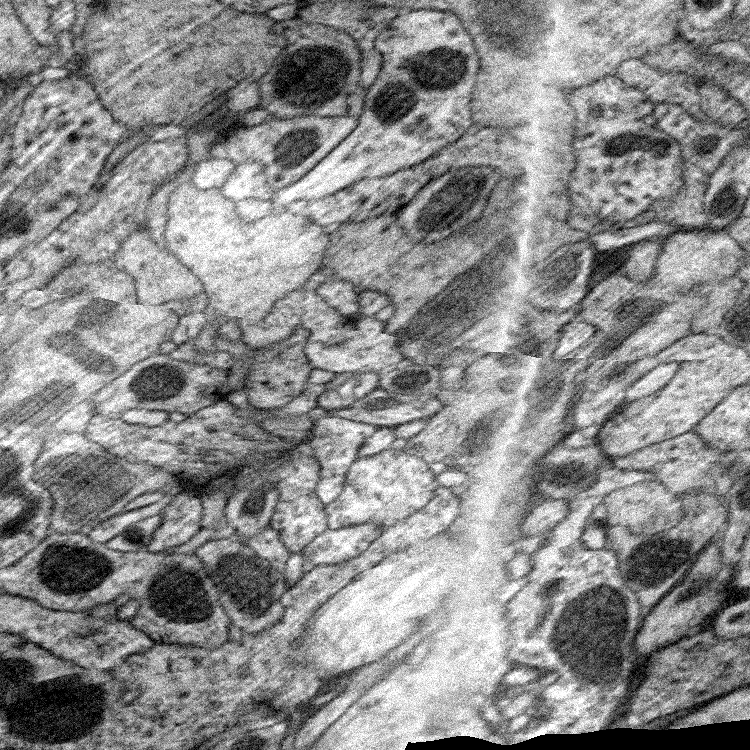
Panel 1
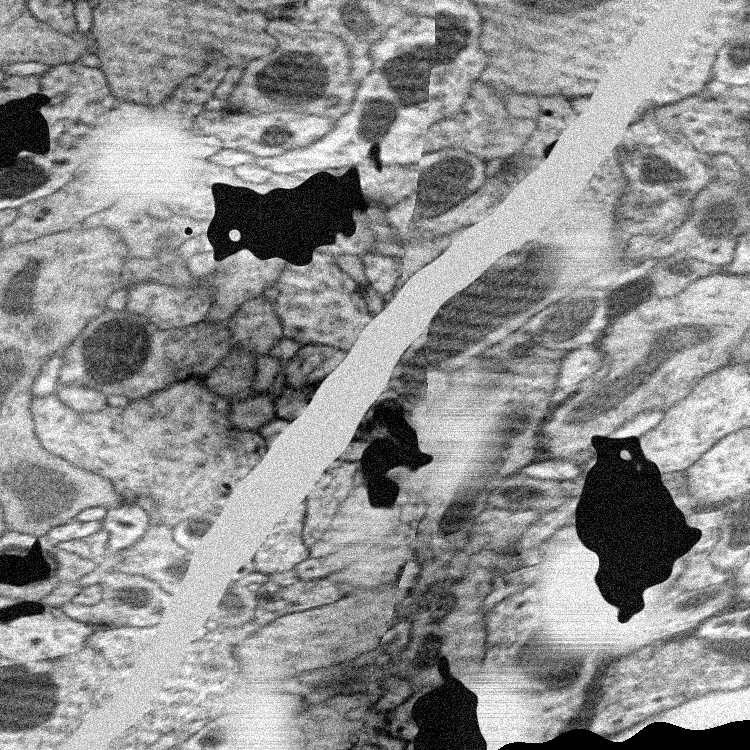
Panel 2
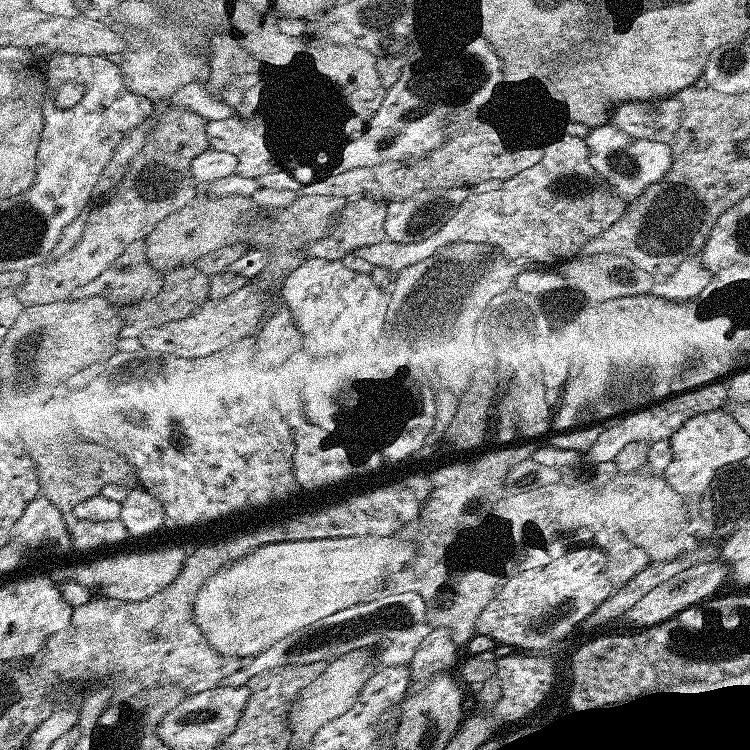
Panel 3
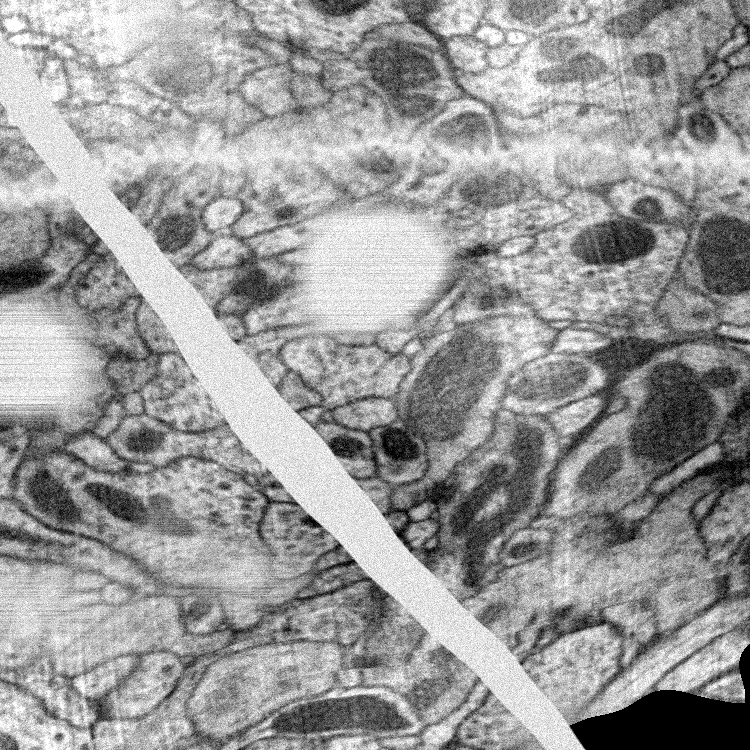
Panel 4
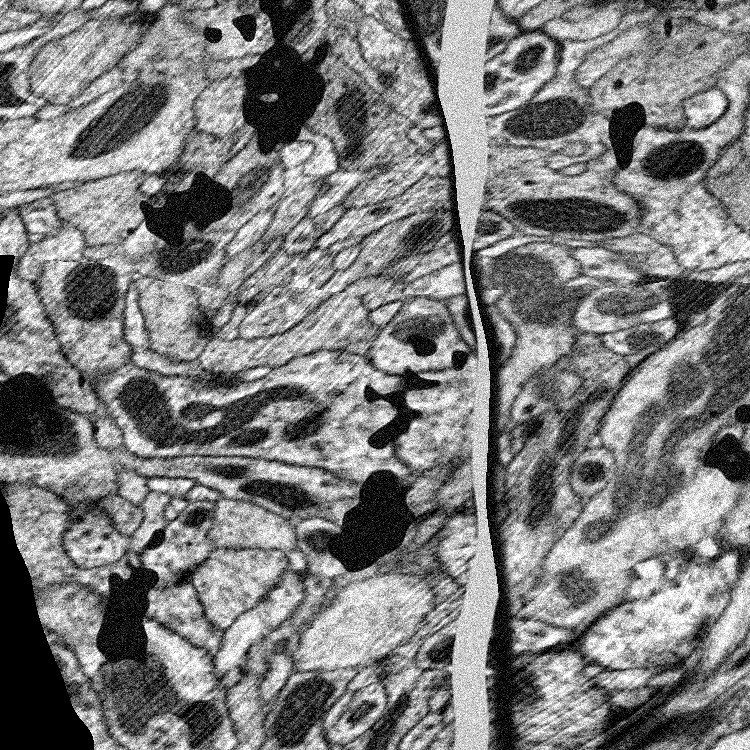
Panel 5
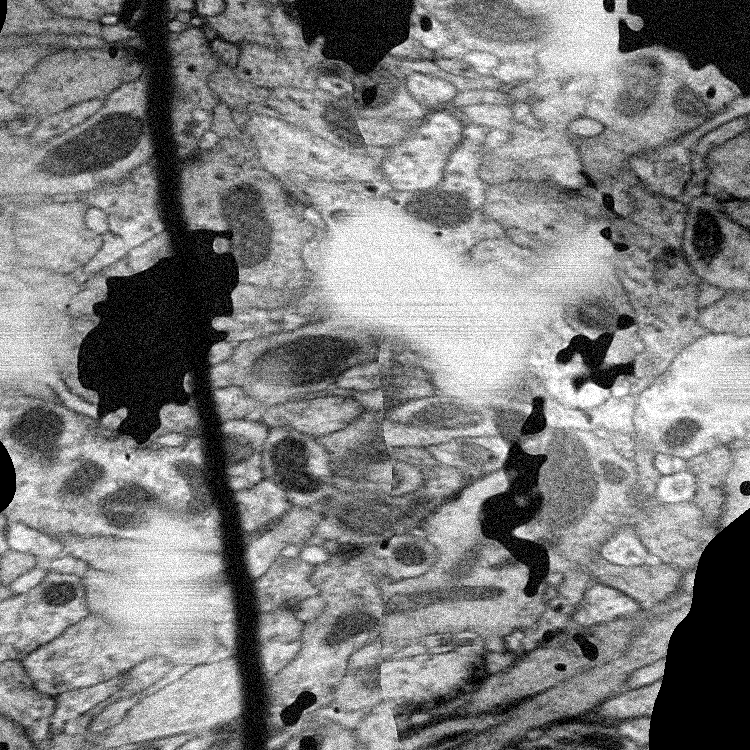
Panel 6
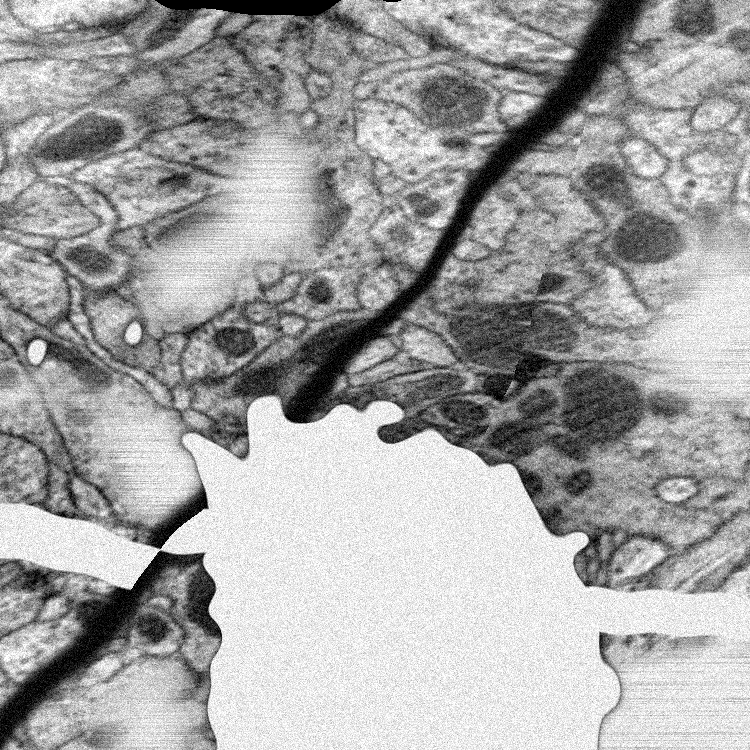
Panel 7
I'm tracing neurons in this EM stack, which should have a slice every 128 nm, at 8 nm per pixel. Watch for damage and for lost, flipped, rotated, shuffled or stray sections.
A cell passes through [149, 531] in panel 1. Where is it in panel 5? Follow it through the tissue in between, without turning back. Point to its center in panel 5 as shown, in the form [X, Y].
[185, 543]

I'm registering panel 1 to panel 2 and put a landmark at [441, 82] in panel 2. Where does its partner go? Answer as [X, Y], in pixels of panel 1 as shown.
[444, 109]

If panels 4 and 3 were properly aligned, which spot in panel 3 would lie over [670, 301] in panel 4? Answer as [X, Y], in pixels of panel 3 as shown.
[599, 254]

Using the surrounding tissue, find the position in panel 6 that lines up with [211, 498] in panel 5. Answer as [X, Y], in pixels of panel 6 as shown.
[82, 575]

